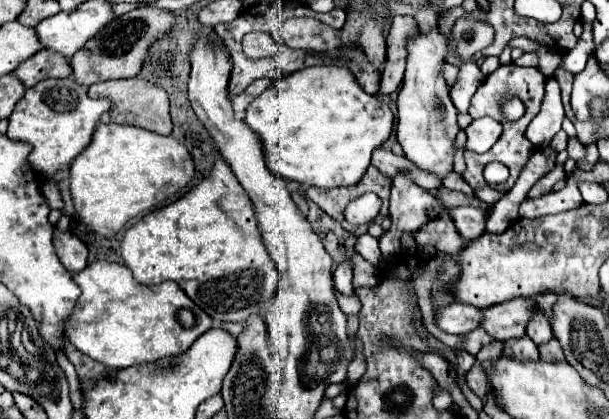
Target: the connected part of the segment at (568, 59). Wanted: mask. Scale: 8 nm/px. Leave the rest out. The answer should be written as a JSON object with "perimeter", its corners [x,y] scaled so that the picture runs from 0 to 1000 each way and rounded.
{"perimeter":[[[957,60],[957,84],[954,84],[947,112],[944,112],[938,126],[928,131],[921,160],[924,160],[931,174],[947,179],[947,174],[954,174],[954,169],[961,165],[964,136],[967,136],[970,126],[974,126],[974,117],[970,117],[970,69],[967,69],[964,60]]]}

